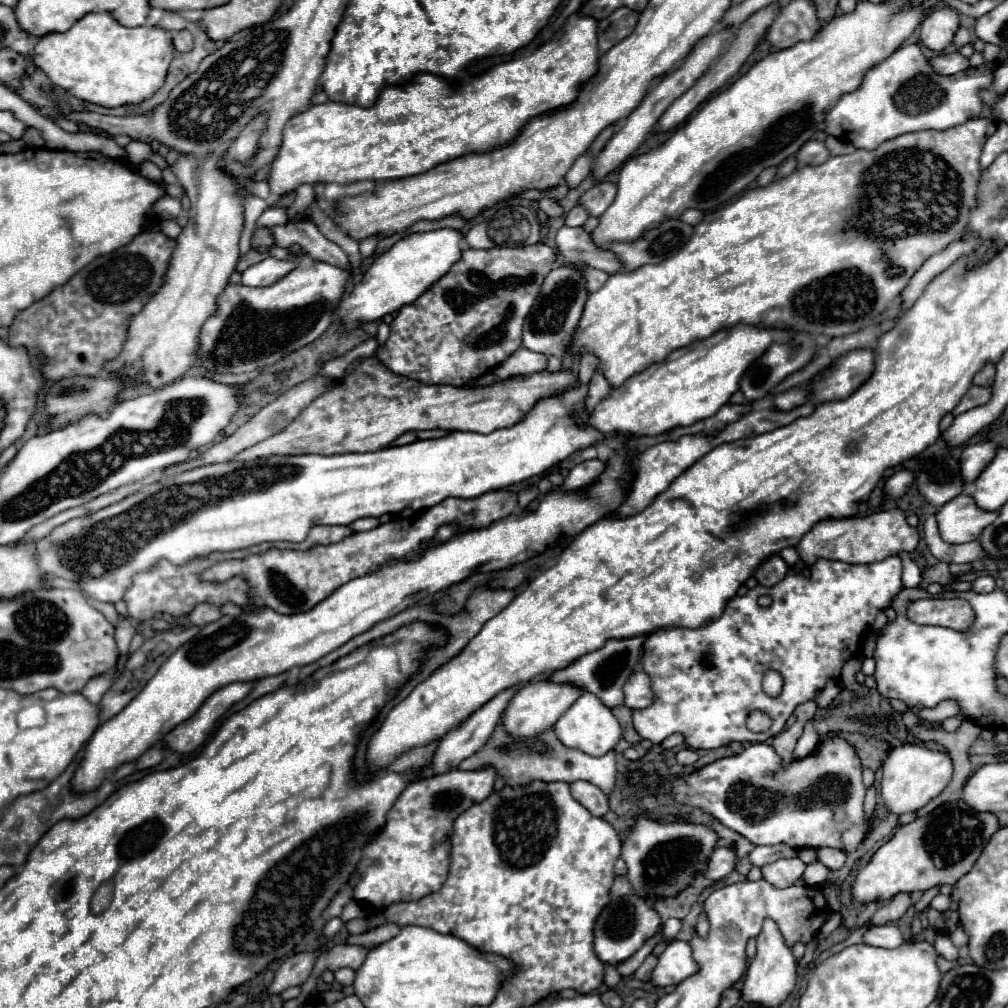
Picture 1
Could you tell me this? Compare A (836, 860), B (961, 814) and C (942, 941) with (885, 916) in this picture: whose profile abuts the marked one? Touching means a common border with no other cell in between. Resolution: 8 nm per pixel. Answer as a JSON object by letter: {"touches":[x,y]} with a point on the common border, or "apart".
{"A":"apart","B":{"touches":[896,895]},"C":"apart"}

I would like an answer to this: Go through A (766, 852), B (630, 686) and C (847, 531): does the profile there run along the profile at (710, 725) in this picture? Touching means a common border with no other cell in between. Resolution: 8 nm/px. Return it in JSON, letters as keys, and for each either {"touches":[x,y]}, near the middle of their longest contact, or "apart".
{"A":"apart","B":{"touches":[650,689]},"C":{"touches":[854,563]}}

